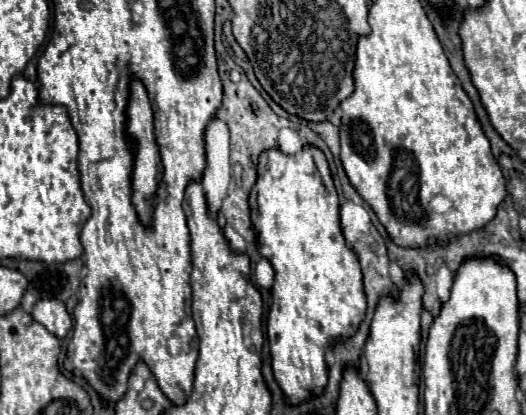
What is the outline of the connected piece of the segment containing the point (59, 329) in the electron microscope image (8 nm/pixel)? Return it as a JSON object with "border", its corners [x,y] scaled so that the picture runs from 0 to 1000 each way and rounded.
{"border":[[[106,718],[72,723],[61,747],[61,766],[110,814],[122,814],[129,805],[129,795],[137,790],[137,766],[125,747],[125,733]]]}

